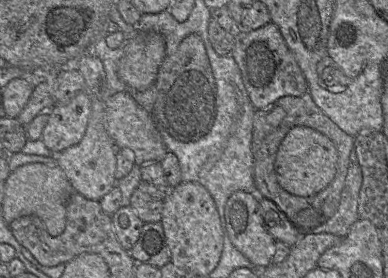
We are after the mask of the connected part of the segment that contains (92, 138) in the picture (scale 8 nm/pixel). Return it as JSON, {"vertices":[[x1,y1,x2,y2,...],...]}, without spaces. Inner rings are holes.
{"vertices":[[90,96,90,102,91,115,82,140,53,155,75,192,86,199,100,201,117,185,115,177,117,148,105,129,105,99]]}

